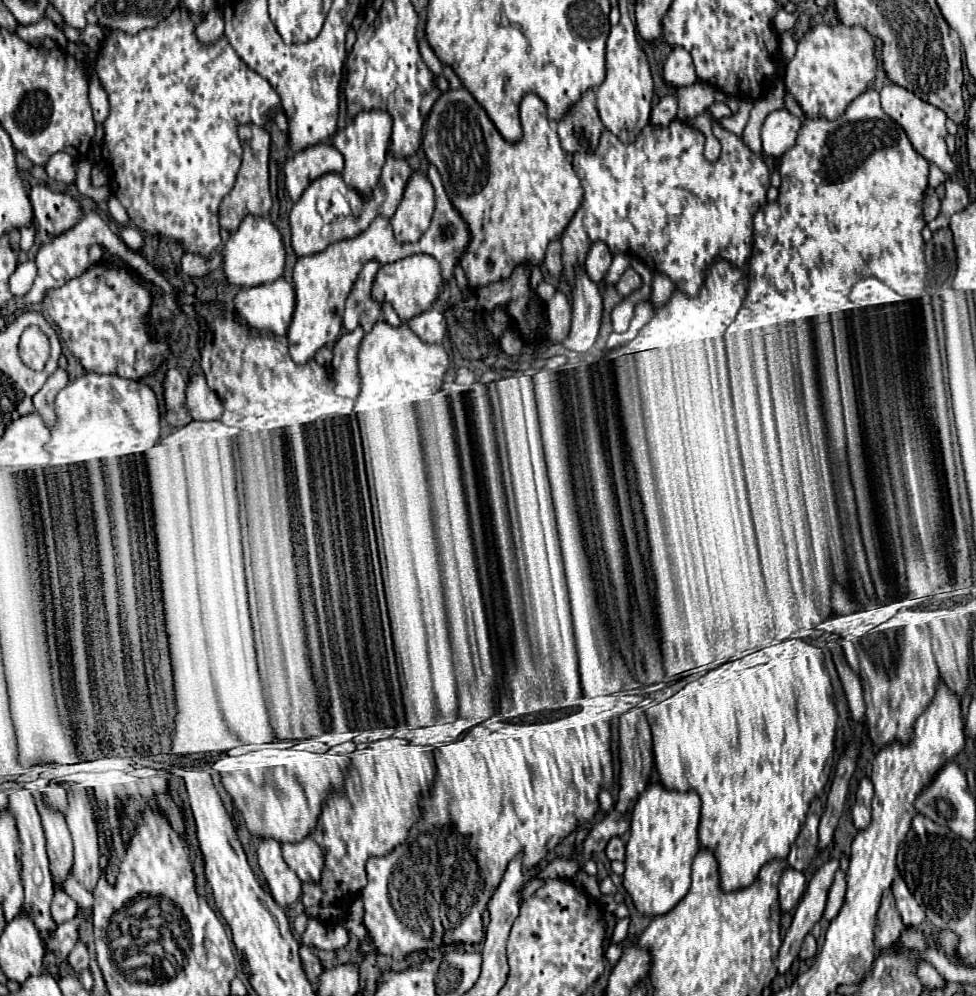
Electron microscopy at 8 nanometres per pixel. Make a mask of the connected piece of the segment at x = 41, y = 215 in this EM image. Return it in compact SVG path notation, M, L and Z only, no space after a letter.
M36 185L30 189L30 201L38 227L46 229L50 237L66 233L66 229L70 229L70 225L76 225L78 217L82 217L84 213L78 201L72 199L68 193L50 191L44 185Z

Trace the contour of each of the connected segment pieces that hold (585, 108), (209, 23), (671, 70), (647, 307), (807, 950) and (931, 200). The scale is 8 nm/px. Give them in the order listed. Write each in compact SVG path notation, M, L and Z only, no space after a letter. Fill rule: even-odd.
M586 91L582 99L558 121L558 137L560 145L566 153L588 153L594 151L598 139L602 135L602 121L596 111L596 95L594 91Z
M210 11L206 15L206 19L196 25L196 33L198 33L198 41L202 41L202 45L210 45L210 41L216 41L218 37L222 37L224 20L220 11Z
M674 47L664 63L664 79L676 87L688 87L698 81L690 53L682 47Z
M642 301L642 303L638 303L638 305L636 305L636 311L634 311L634 319L630 321L630 329L628 329L626 333L622 333L622 335L610 337L610 339L606 341L606 347L608 347L608 349L614 349L614 347L620 347L620 345L626 345L628 341L632 341L632 339L638 335L638 331L652 319L654 311L656 311L656 307L652 305L652 301Z
M808 933L804 937L804 943L802 943L802 949L800 949L800 959L810 959L816 955L816 939L812 937L812 933Z
M928 187L923 202L924 221L930 223L932 219L936 219L940 212L940 208L941 200L937 196L934 187Z

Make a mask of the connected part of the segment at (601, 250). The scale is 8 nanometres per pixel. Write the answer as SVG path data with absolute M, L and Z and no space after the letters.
M594 243L588 257L586 257L586 273L590 273L590 279L596 285L604 285L604 277L610 269L612 255L604 243Z

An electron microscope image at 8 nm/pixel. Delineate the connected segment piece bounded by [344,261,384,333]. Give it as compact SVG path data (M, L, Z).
M368 261L362 267L362 273L358 275L358 279L346 299L344 327L348 331L362 327L368 333L378 321L384 321L382 307L376 301L372 301L372 295L370 295L370 287L372 287L372 281L374 281L378 269L380 269L378 261Z

